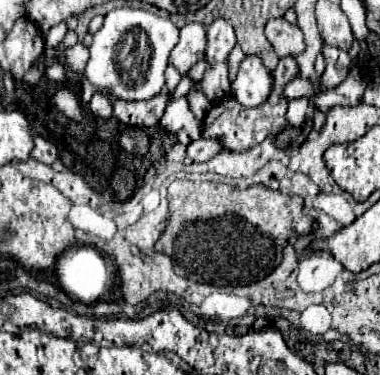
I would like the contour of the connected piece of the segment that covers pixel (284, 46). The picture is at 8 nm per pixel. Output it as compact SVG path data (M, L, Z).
M285 18L269 20L265 26L265 36L279 58L297 56L301 54L301 50L305 50L305 42L299 26L289 24Z

